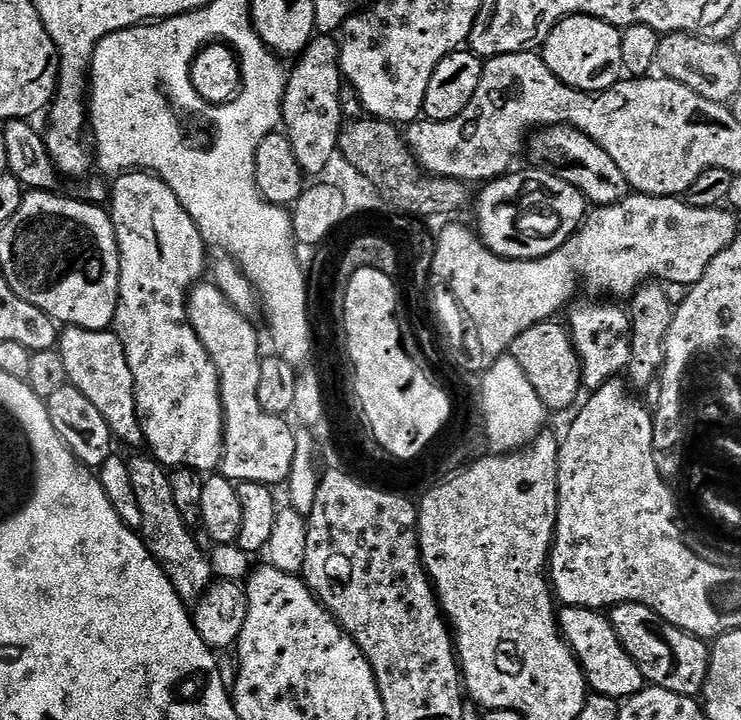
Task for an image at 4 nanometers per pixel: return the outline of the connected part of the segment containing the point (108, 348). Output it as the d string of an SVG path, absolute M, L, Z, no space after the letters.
M67 327L59 337L58 351L64 360L69 385L96 406L107 420L113 437L132 448L143 447L145 437L138 421L133 375L126 362L125 348L115 331L88 331L85 328Z

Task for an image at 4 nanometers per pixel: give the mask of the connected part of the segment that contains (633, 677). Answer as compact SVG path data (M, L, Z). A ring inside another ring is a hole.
M566 606L559 611L557 624L565 643L572 649L582 667L587 685L595 693L625 700L644 690L645 673L621 643L607 615L597 609Z

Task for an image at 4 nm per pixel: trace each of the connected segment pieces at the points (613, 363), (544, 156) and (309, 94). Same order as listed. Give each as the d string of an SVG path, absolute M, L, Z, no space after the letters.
M588 298L581 304L573 303L567 309L566 327L572 333L572 343L580 355L582 384L588 389L592 384L597 388L603 386L613 377L619 377L628 367L631 360L632 317L627 311L619 308L619 303L599 304L599 299Z
M555 124L531 133L526 144L526 160L533 168L544 169L576 187L592 206L610 207L629 195L630 189L622 170L598 142L568 124Z
M317 35L299 54L296 62L286 76L282 124L288 127L286 140L292 143L290 153L301 173L309 178L326 171L332 155L335 157L340 147L340 129L346 115L340 105L342 73L339 43L331 35Z

